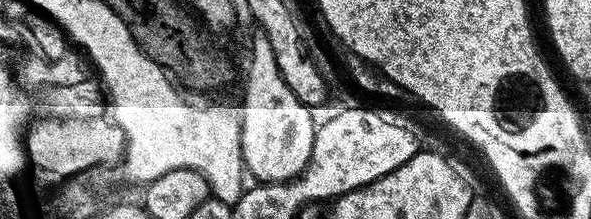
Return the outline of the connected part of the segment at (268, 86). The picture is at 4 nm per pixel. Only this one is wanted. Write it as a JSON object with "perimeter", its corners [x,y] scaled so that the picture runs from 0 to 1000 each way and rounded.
{"perimeter":[[[435,155],[428,205],[421,219],[421,320],[415,338],[415,461],[406,461],[409,548],[409,740],[413,781],[430,826],[443,840],[477,840],[487,822],[503,817],[519,753],[530,699],[533,648],[533,543],[530,548],[531,498],[525,479],[506,466],[499,429],[479,374],[472,338],[472,301],[465,283],[465,247],[459,228],[459,192],[452,192],[448,160]]]}

